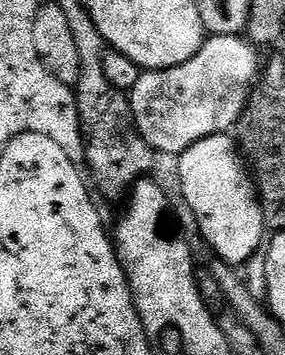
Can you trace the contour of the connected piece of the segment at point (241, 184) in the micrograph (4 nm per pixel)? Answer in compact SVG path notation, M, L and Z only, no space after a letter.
M228 132L211 134L209 138L198 140L190 148L186 148L184 153L179 155L178 162L180 162L180 190L184 193L184 202L192 209L192 214L200 225L200 234L208 241L209 248L217 253L216 256L221 261L229 264L250 261L255 256L260 241L262 246L266 238L264 207L260 204L253 175L238 149L237 139Z

